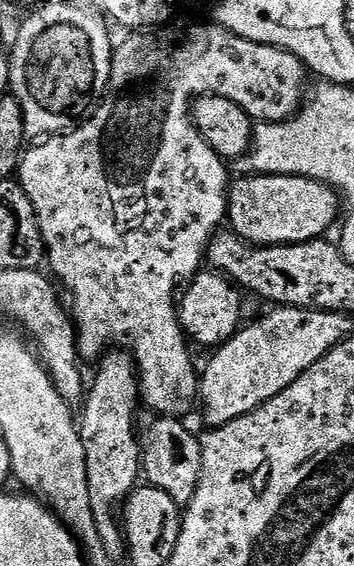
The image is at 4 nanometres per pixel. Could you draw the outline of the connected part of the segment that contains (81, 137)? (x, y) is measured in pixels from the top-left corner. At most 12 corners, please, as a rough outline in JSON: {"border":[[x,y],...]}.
{"border":[[213,22],[117,45],[16,179],[78,355],[200,392],[176,297],[232,176],[195,96],[289,120],[308,69]]}

